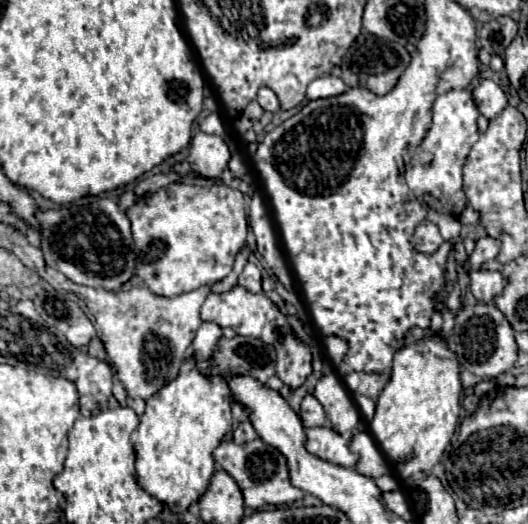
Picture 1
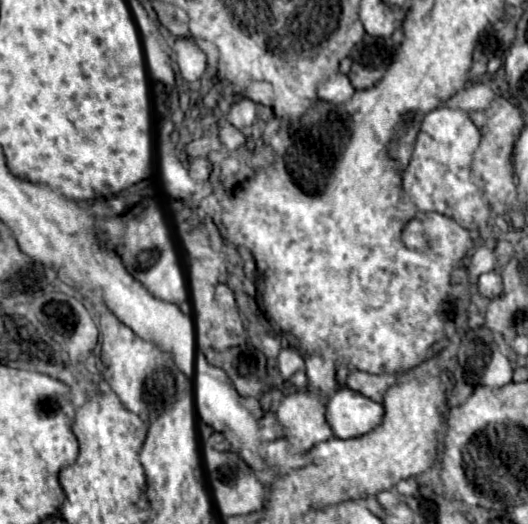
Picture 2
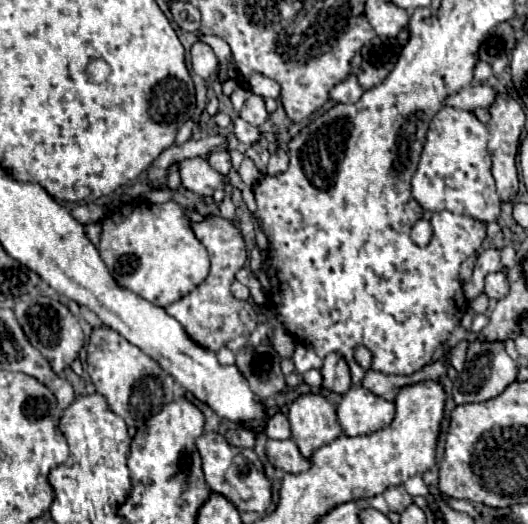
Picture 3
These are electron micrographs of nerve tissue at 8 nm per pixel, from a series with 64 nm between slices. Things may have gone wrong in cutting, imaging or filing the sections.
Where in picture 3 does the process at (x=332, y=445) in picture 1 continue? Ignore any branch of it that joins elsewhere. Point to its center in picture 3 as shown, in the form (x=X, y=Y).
(x=283, y=454)

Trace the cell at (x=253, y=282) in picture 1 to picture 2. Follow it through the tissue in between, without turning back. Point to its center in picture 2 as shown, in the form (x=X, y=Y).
(x=225, y=295)

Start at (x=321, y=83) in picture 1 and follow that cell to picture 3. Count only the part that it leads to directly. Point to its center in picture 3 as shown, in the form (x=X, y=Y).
(x=348, y=91)

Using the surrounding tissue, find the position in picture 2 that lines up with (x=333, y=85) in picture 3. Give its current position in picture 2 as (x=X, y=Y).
(x=324, y=87)

